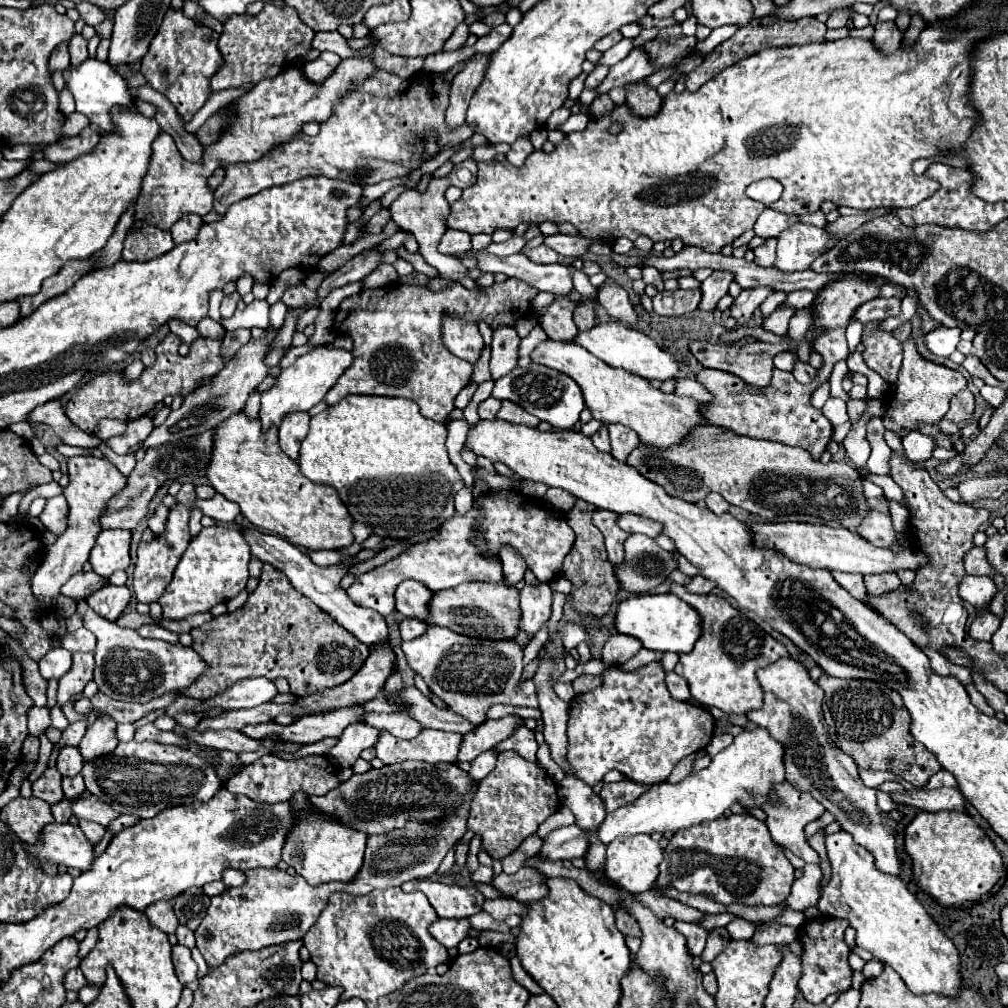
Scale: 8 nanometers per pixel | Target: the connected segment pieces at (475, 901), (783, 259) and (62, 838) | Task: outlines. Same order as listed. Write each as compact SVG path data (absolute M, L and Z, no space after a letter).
M415 879L401 885L405 893L423 891L439 917L471 917L483 909L485 897L475 887L445 885L433 879Z
M797 223L791 229L779 233L775 267L785 273L805 271L831 247L831 243L833 235L827 231L827 227Z
M51 823L45 827L43 837L37 845L25 845L27 851L41 863L43 859L51 859L57 865L67 865L67 867L75 867L79 871L87 871L93 865L93 843L85 837L85 833L81 831L79 825L71 825L71 823Z

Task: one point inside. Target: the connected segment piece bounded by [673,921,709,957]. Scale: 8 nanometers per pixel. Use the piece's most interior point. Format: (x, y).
(696, 936)

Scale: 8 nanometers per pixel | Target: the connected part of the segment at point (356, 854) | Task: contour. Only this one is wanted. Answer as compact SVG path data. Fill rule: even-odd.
M303 791L295 793L289 801L295 813L295 823L285 837L281 859L289 867L293 867L301 877L305 877L307 883L311 885L329 883L329 881L345 881L345 883L351 881L363 863L367 833L351 829L339 823L337 819L315 811L315 807L311 807L309 803L309 795Z

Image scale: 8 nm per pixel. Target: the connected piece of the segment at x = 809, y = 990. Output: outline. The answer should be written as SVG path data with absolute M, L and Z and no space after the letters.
M817 917L801 925L799 935L803 943L803 977L799 981L799 991L809 1003L821 1003L831 993L843 993L851 987L851 967L847 963L847 955L851 953L843 941L843 933L849 927L845 919L837 917Z

